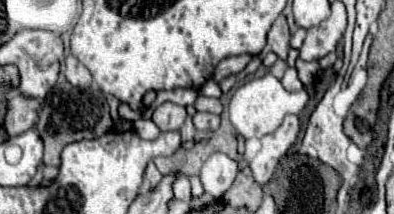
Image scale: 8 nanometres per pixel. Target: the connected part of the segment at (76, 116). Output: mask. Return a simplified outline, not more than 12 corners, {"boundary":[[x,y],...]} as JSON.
{"boundary":[[64,77],[36,123],[44,165],[66,143],[102,137],[114,121],[96,83]]}

